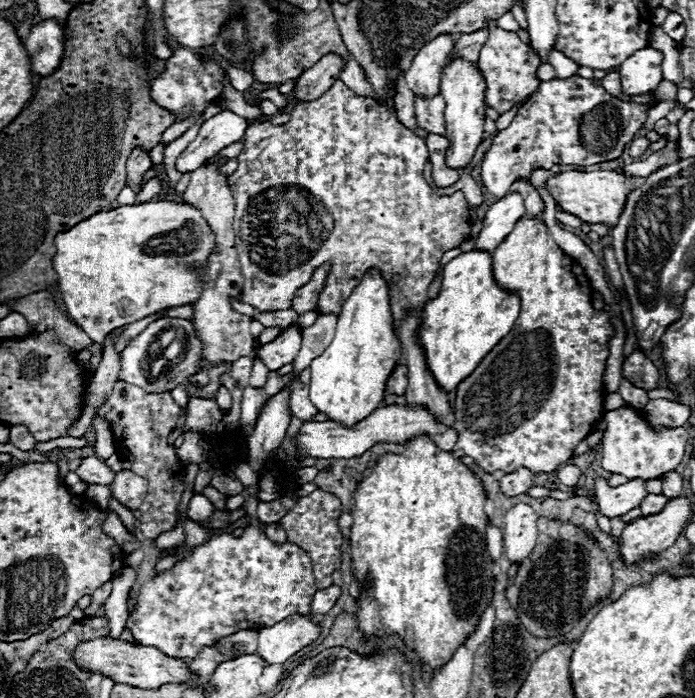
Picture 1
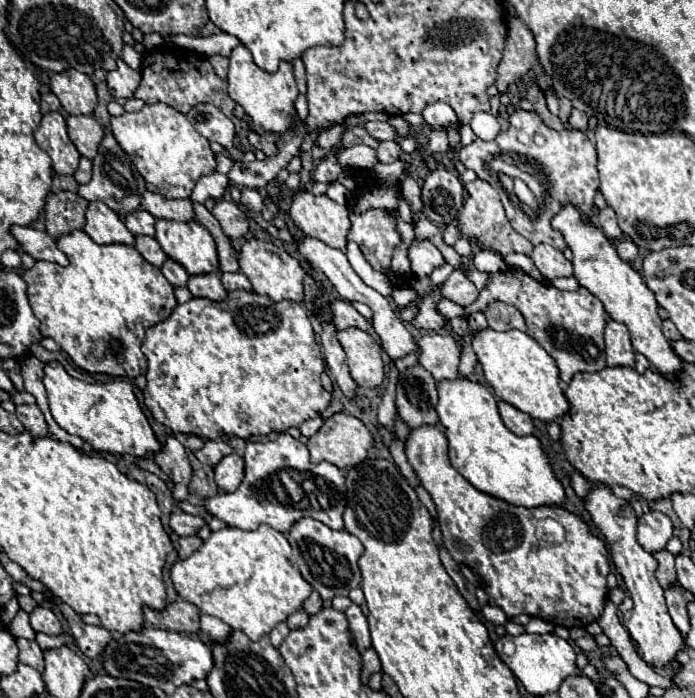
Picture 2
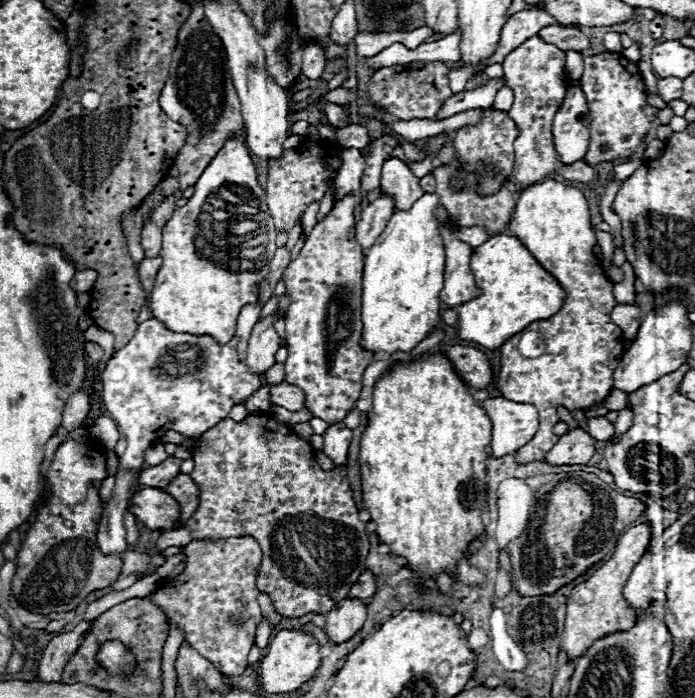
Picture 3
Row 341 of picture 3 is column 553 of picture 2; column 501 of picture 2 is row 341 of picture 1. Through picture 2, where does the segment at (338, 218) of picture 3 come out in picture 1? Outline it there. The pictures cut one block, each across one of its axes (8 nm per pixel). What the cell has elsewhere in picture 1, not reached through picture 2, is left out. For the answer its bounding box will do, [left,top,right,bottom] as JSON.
[258,326,302,370]

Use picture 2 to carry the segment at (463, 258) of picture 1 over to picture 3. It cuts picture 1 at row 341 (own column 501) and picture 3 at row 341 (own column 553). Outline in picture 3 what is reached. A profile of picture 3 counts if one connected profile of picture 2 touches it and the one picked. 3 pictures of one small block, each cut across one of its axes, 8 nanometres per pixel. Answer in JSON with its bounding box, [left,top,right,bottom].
[458,234,564,350]

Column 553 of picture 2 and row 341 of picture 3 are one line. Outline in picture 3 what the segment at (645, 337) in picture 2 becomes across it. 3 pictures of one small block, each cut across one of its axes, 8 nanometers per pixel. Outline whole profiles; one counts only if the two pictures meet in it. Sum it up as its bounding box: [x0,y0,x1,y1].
[148,128,276,342]

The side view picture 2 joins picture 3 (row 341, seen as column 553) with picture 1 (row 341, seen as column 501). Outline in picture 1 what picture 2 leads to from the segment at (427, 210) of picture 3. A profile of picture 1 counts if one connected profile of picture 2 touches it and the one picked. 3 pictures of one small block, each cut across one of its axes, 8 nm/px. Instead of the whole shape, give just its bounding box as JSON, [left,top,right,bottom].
[308,270,402,428]

